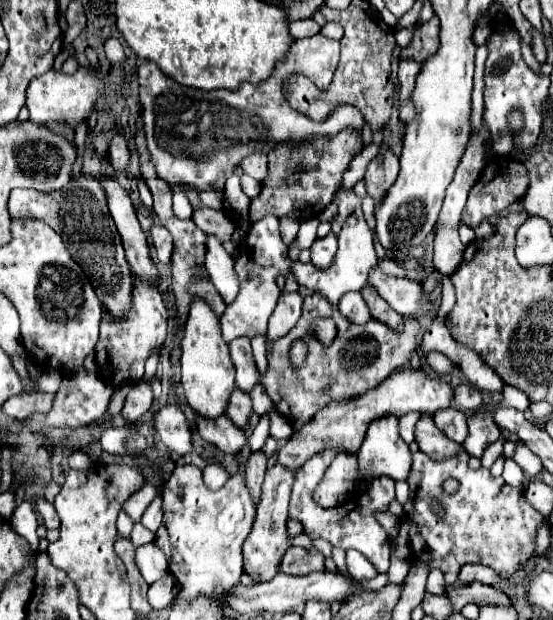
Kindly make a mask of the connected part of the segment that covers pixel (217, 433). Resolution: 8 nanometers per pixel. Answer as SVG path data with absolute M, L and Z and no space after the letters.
M221 415L219 419L211 421L205 417L197 417L197 431L203 441L215 445L223 453L239 453L245 445L245 433L233 425L231 419Z

